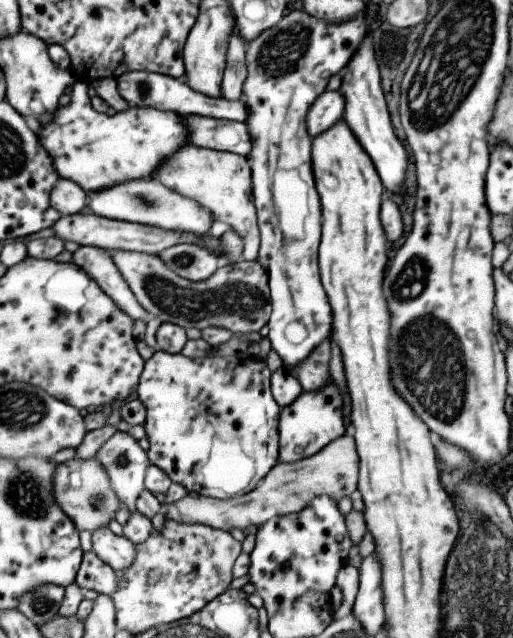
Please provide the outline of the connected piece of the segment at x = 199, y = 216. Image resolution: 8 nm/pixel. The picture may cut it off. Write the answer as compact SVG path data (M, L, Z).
M150 177L144 179L134 178L88 193L88 209L98 217L109 220L138 223L158 227L162 231L176 231L176 233L192 233L196 237L206 235L214 219L208 215L198 203L189 199L182 199Z

